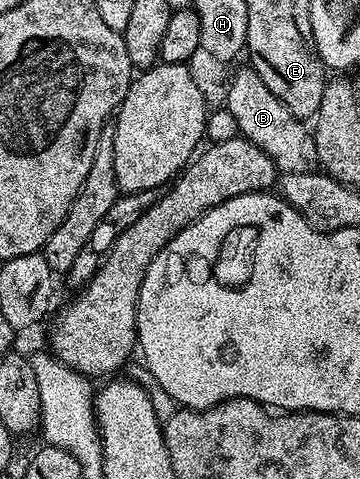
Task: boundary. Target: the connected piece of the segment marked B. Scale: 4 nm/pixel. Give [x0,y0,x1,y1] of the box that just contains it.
[224,69,319,173]

